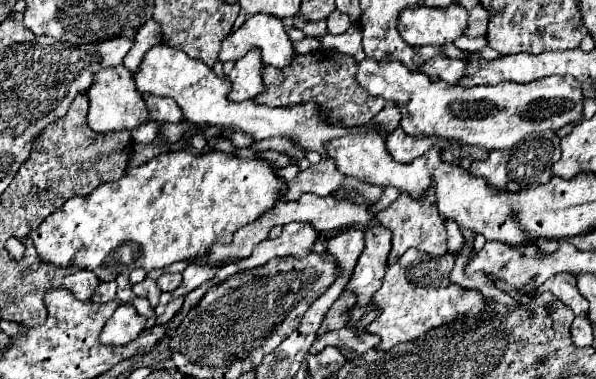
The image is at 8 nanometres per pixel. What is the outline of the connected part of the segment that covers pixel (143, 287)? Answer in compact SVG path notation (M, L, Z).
M145 279L145 281L137 283L137 285L133 285L133 293L135 293L137 297L145 297L145 299L149 301L151 309L155 309L155 307L157 307L157 303L159 303L161 289L157 287L157 283L155 283L153 279Z

